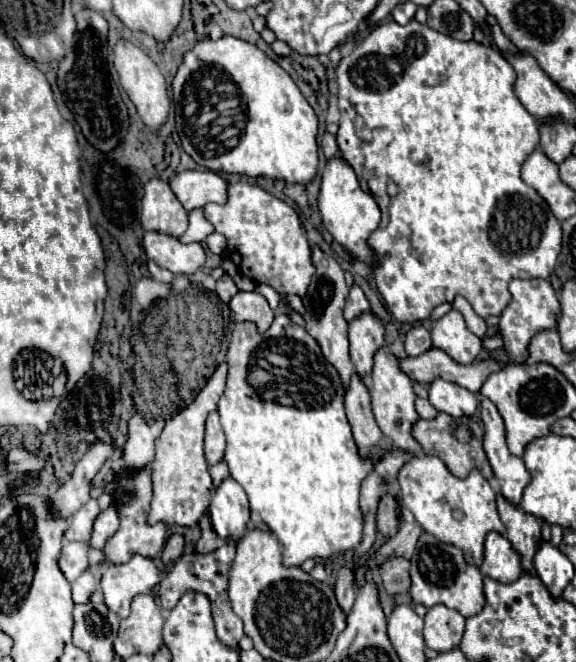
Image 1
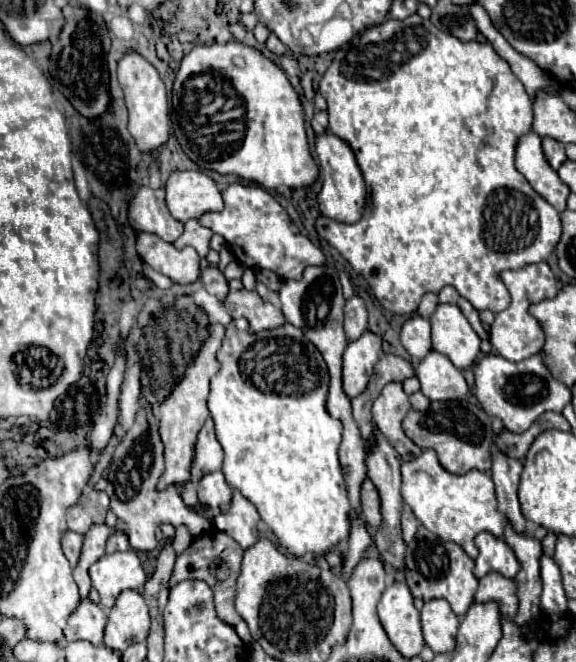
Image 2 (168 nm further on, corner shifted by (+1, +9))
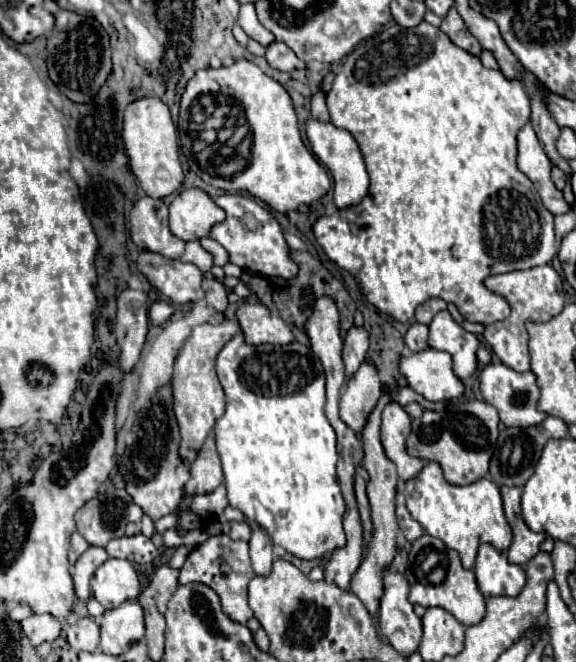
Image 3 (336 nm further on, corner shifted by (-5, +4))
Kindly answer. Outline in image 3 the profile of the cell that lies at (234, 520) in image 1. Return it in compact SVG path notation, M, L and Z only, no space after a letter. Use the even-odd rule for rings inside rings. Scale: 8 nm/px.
M262 527L252 529L252 537L250 537L250 559L252 559L252 567L258 575L268 575L268 571L272 569L272 541L268 537L268 533Z

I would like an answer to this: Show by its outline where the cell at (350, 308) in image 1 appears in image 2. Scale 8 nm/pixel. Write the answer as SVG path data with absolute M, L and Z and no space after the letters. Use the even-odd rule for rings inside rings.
M352 296L344 306L344 332L346 340L354 342L368 330L368 310L364 306L364 300L358 296Z

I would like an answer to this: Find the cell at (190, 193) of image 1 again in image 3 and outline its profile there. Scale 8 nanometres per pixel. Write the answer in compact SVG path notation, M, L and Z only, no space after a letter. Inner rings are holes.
M198 187L182 191L170 203L170 231L182 241L206 237L212 225L224 221L224 217L226 213L214 199Z

